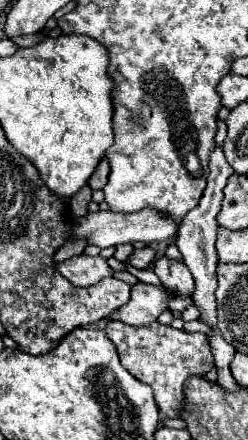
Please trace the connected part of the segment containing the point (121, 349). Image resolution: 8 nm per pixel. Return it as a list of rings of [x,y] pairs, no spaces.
[[[110,321],[106,325],[106,333],[114,341],[120,363],[142,383],[150,385],[154,391],[154,399],[158,409],[166,417],[178,417],[178,411],[184,403],[182,385],[190,375],[206,375],[214,367],[214,359],[206,345],[206,335],[202,333],[186,333],[182,329],[174,329],[170,325],[152,323],[150,327],[126,327],[124,323]]]

